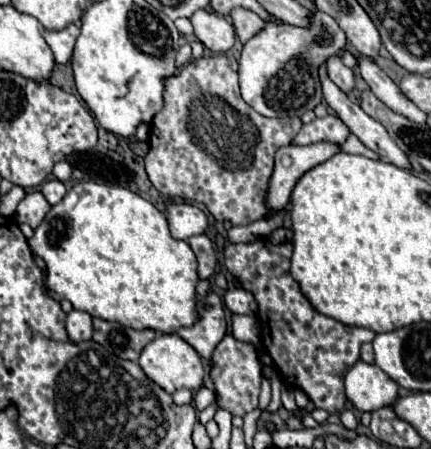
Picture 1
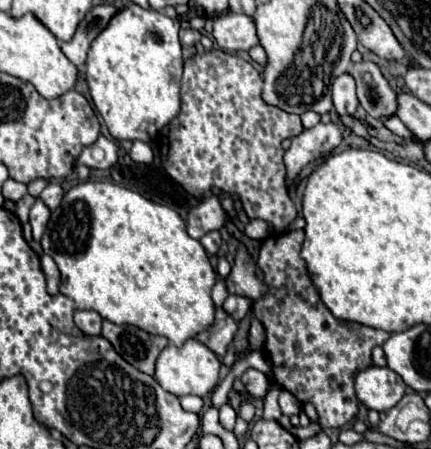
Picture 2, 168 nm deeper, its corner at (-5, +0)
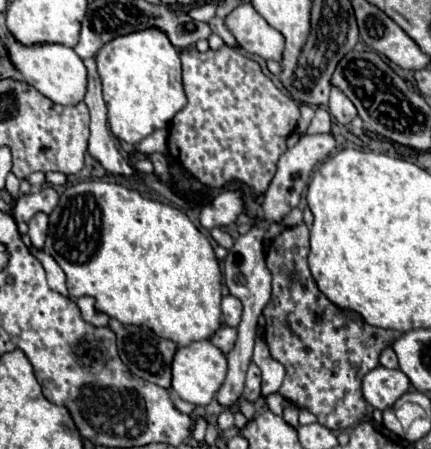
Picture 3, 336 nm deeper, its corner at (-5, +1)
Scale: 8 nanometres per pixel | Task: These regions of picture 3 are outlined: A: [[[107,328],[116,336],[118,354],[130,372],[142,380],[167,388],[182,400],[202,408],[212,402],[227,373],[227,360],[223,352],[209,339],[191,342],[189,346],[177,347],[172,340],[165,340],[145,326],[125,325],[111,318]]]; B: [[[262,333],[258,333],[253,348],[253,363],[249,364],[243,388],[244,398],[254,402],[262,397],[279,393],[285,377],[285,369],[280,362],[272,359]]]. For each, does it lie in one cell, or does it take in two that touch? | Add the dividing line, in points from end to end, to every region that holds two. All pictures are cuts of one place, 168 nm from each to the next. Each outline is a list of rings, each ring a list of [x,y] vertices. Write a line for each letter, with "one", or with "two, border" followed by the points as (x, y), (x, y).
A: two, border (177, 347), (171, 359), (170, 389)
B: two, border (253, 362), (260, 371), (261, 396)

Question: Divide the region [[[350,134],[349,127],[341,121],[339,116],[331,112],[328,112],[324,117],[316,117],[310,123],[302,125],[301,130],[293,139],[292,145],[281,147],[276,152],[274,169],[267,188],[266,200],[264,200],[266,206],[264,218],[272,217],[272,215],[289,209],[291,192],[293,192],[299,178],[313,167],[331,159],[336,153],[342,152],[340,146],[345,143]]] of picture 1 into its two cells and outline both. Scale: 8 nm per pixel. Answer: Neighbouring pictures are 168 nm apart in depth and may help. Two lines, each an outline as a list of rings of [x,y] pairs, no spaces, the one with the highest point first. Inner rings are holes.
[[[328,112],[324,117],[316,117],[301,126],[301,130],[292,141],[292,145],[304,146],[321,141],[336,143],[341,146],[349,138],[351,130],[340,117],[334,113]]]
[[[328,141],[281,147],[274,157],[274,169],[264,200],[266,206],[264,218],[289,209],[291,192],[299,178],[340,152],[342,149],[339,144]]]

